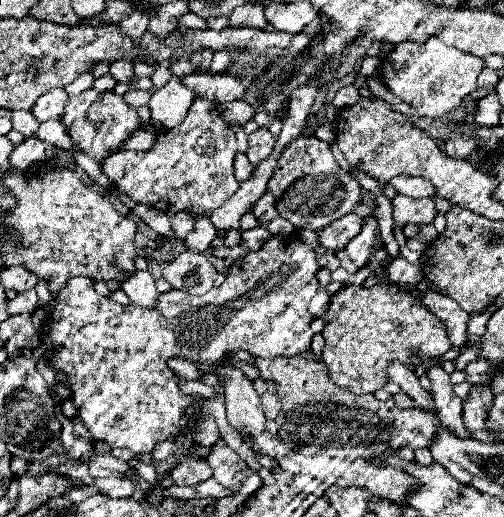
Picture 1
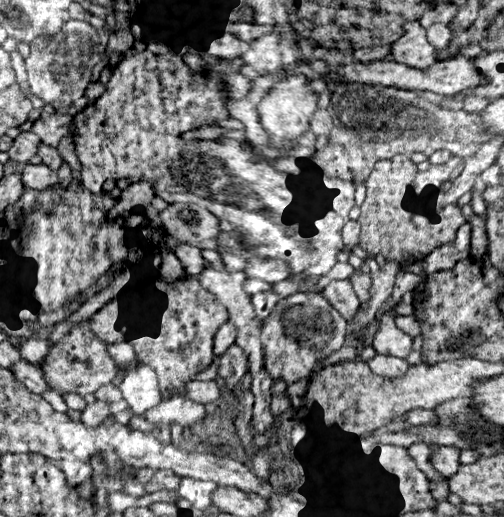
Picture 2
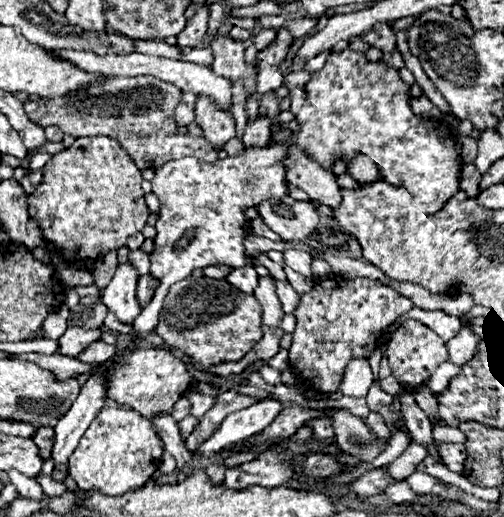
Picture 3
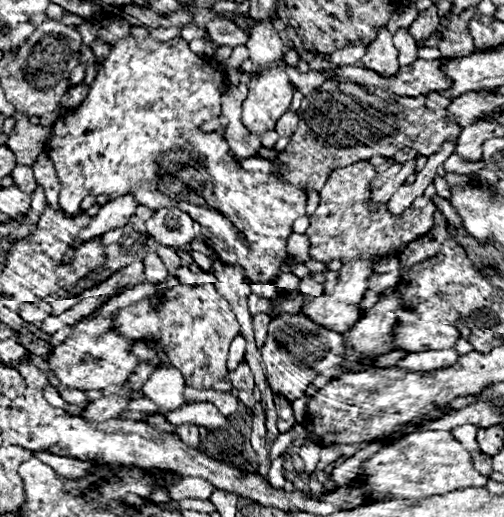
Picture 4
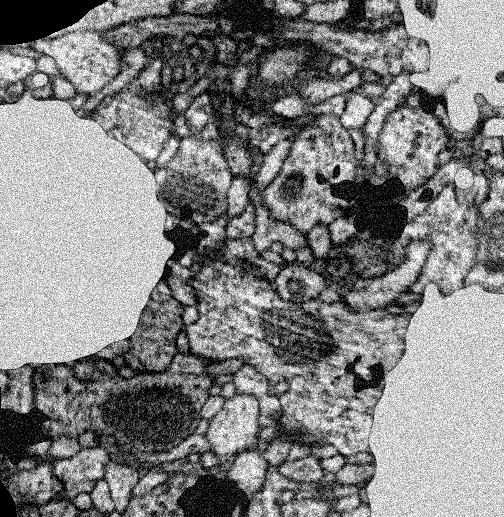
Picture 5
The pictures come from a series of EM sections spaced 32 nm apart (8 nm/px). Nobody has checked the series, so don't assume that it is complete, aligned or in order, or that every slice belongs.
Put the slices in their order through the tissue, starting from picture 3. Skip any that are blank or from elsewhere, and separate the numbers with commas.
3, 1, 2, 4, 5

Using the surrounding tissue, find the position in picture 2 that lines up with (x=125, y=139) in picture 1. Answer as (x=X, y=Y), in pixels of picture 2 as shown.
(x=104, y=353)

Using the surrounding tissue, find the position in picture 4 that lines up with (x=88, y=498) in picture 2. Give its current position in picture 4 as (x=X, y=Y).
(x=85, y=495)

